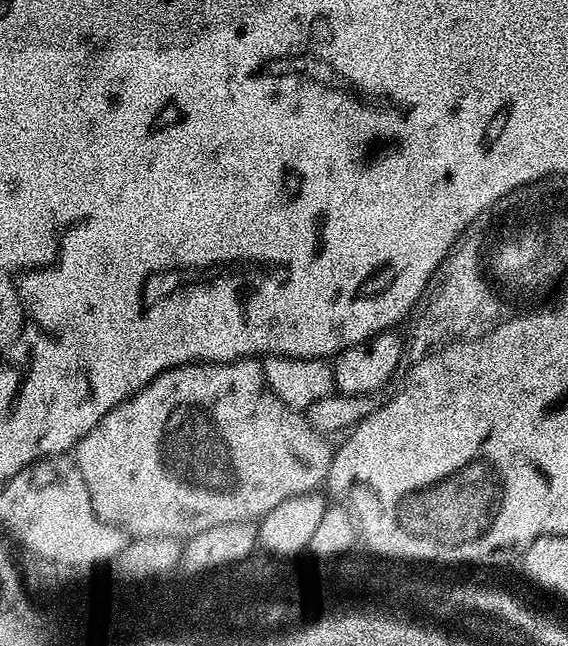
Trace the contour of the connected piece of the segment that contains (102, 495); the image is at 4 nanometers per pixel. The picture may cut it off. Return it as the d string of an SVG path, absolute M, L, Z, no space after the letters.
M256 358L243 360L231 360L225 364L209 364L197 362L184 364L181 368L171 368L156 376L144 387L141 392L135 392L129 400L124 400L118 407L112 408L76 444L74 459L76 468L82 474L86 482L86 490L90 490L90 502L94 506L96 515L107 524L115 524L124 529L125 533L135 534L137 537L146 536L170 536L183 537L183 532L195 534L201 528L218 526L219 524L242 524L256 522L263 518L267 512L274 510L282 502L286 502L295 496L307 496L315 493L321 483L327 481L328 473L332 471L334 448L327 444L325 437L310 426L310 422L297 409L286 406L270 390L270 386L264 377L261 361Z

